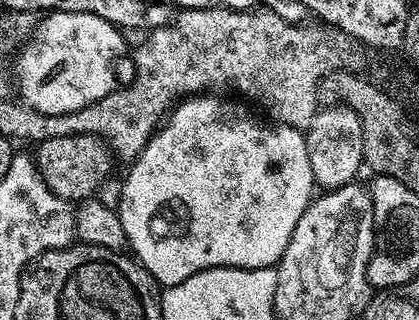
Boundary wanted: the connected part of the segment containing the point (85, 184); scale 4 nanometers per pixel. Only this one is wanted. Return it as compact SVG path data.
M78 135L77 137L52 137L35 146L34 160L40 168L45 183L62 199L79 203L95 198L98 183L102 183L113 172L114 154L101 137Z

